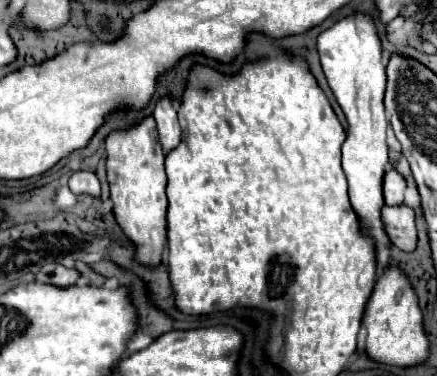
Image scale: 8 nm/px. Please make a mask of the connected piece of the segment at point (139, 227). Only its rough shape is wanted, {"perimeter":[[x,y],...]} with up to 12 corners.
{"perimeter":[[153,114],[111,132],[115,218],[137,262],[167,240],[165,152]]}

